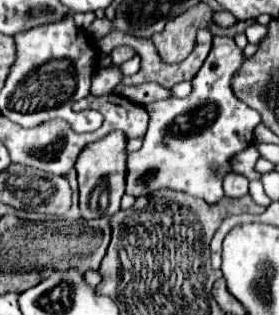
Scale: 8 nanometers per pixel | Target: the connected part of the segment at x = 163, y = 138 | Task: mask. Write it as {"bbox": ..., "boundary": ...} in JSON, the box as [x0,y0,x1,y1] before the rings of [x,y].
{"bbox":[125,36,261,204],"boundary":[[[215,36],[213,48],[201,66],[201,70],[191,80],[191,94],[187,98],[173,98],[173,100],[161,100],[161,104],[149,104],[149,112],[153,112],[149,130],[145,134],[143,146],[127,156],[127,176],[125,176],[125,192],[133,198],[149,196],[161,188],[173,188],[185,194],[191,194],[195,198],[203,198],[207,204],[217,204],[223,194],[223,174],[225,172],[213,172],[213,168],[227,168],[227,160],[235,156],[237,152],[245,150],[253,142],[253,128],[261,122],[257,112],[249,108],[245,102],[237,100],[237,96],[231,90],[231,76],[241,68],[245,62],[243,52],[237,48],[233,38]]]}

